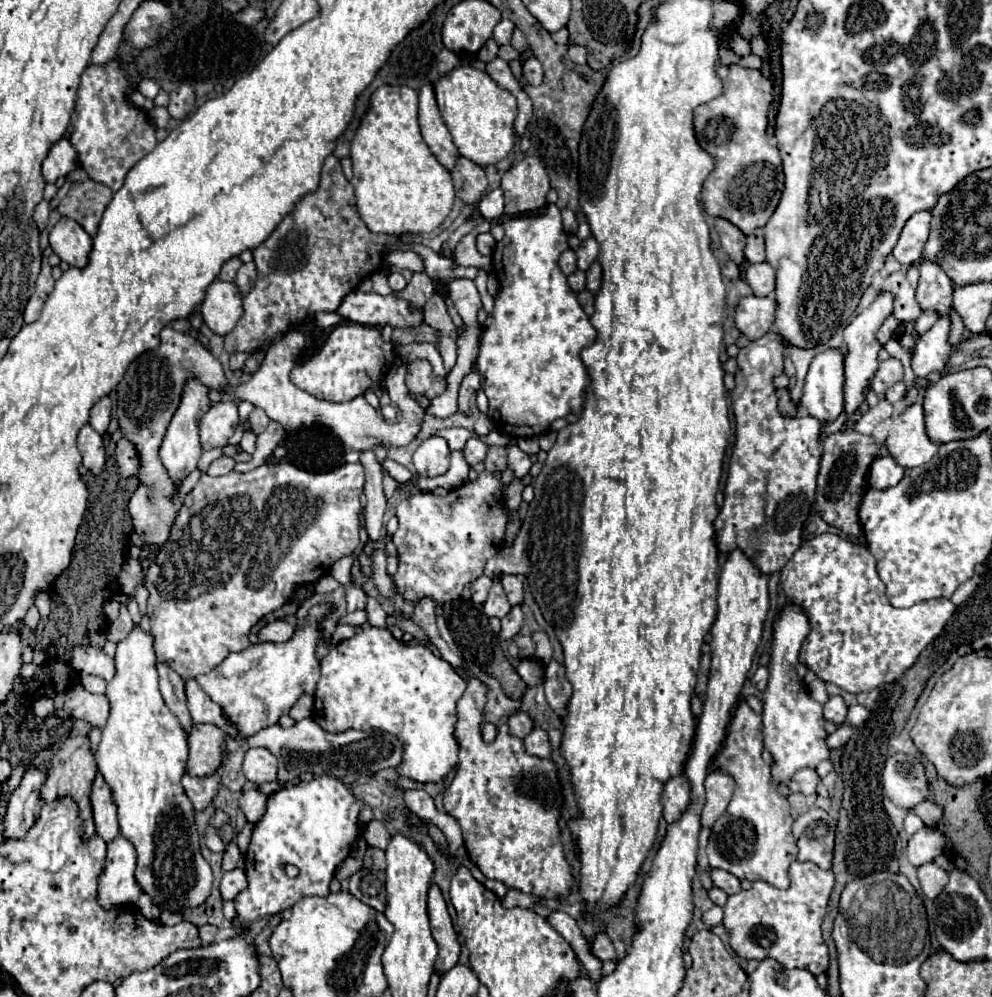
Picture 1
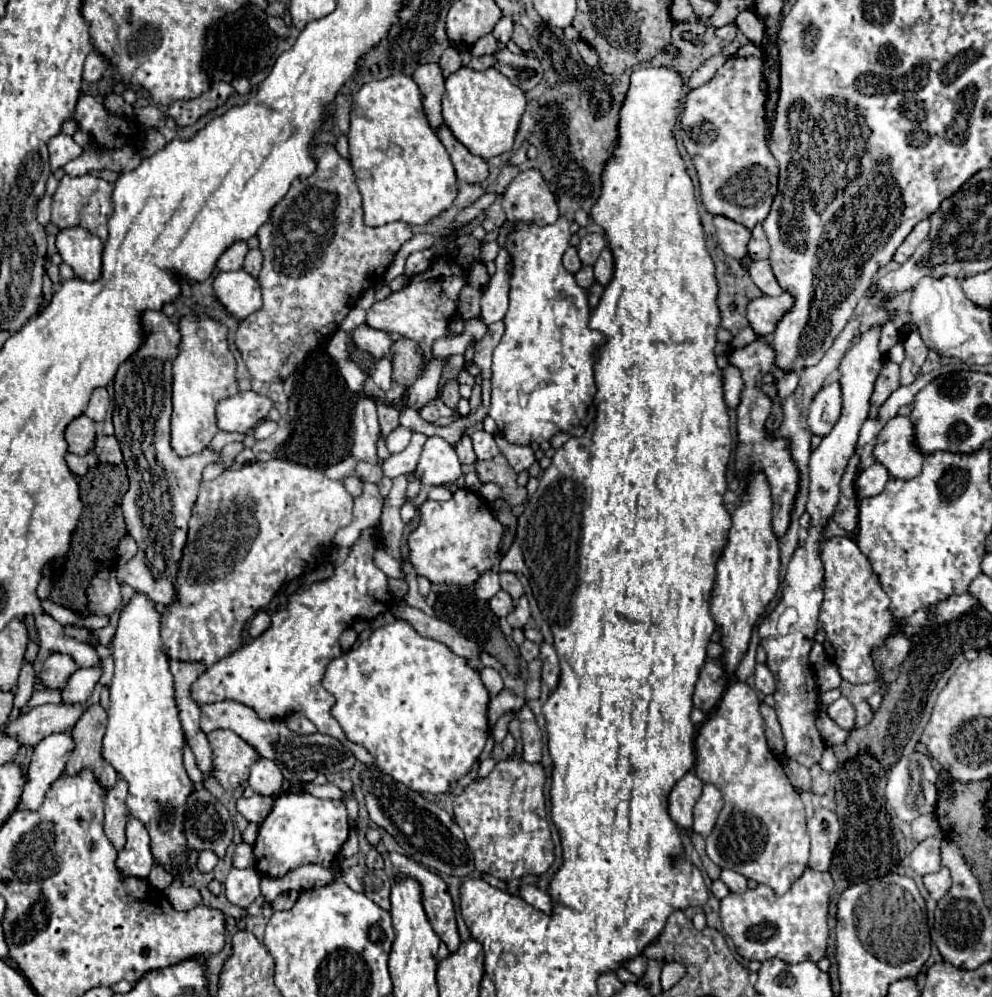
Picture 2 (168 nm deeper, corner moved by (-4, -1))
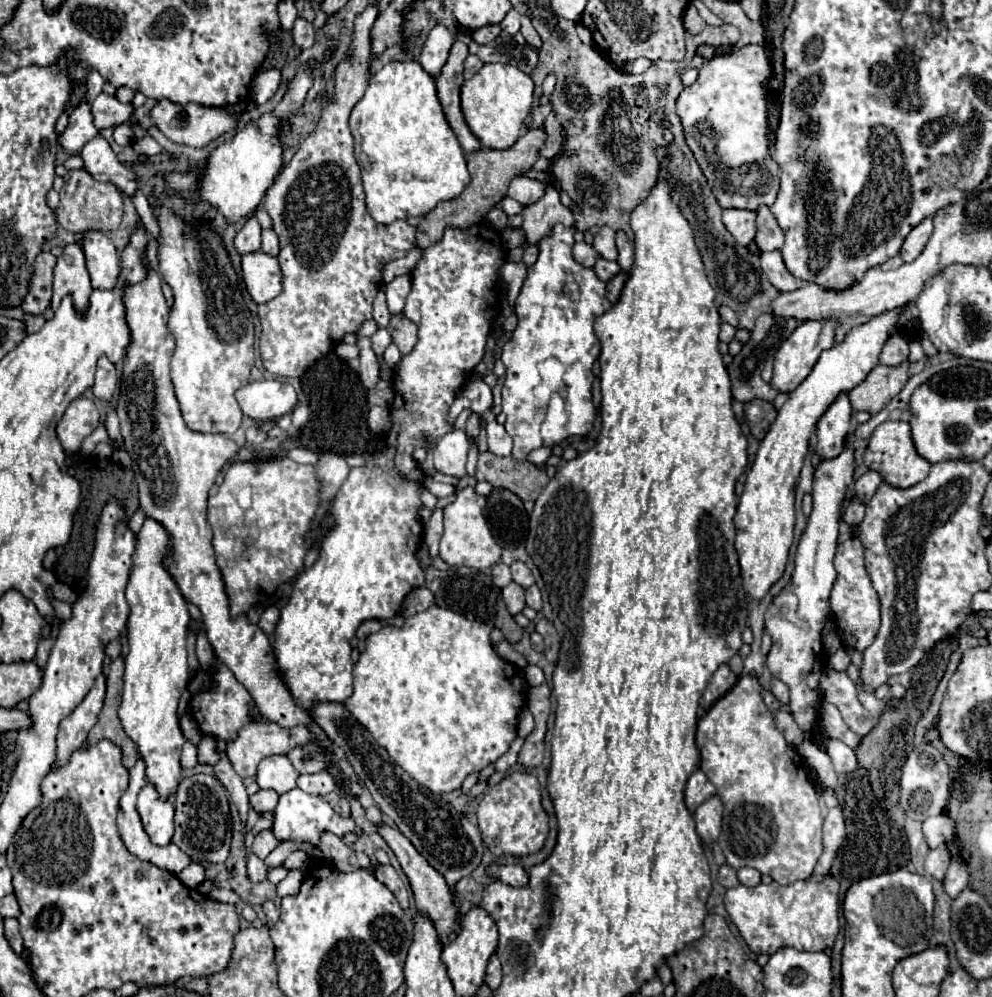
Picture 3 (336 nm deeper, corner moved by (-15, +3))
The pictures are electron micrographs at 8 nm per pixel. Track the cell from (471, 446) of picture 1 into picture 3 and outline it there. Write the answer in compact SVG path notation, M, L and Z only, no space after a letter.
M497 420L487 422L485 426L487 430L487 442L489 442L489 450L497 456L511 456L511 448L513 448L513 440L511 436L505 432L505 426L499 424Z

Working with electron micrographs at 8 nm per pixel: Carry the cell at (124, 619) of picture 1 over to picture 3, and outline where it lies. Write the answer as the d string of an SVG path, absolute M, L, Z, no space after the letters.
M99 676L89 690L89 694L83 698L83 702L59 724L57 732L57 762L55 766L61 766L67 762L67 758L87 742L89 730L95 726L97 716L103 708L105 698L105 676Z

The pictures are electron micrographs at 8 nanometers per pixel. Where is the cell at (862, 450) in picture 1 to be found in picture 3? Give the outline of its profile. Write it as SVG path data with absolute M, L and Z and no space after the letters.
M851 500L851 502L847 504L847 510L845 510L843 520L845 520L849 526L859 526L861 520L863 520L863 516L865 516L865 506L863 506L861 502L857 502L857 500Z

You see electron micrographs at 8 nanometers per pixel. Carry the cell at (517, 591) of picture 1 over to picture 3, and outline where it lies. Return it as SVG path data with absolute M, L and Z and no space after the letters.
M513 562L513 564L511 564L511 574L513 574L513 580L515 580L519 586L523 586L523 588L529 588L529 586L535 582L531 570L529 570L527 564L523 564L523 562Z

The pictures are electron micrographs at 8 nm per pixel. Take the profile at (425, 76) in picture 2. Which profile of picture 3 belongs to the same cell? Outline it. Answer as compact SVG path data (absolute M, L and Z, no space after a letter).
M439 24L431 30L431 34L427 36L427 42L423 44L423 54L419 58L421 66L435 78L439 76L443 64L447 62L447 54L451 50L451 44L455 42L455 38L451 36L451 32Z

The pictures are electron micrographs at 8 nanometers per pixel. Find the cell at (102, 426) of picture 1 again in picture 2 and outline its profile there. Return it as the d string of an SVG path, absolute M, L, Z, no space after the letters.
M98 388L98 390L94 390L84 414L94 422L102 422L106 412L108 412L108 406L110 406L110 396L108 396L106 388Z

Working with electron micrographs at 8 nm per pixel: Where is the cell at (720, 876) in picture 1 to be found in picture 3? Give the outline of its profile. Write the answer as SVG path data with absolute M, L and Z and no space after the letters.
M741 868L741 870L737 870L737 878L745 886L757 886L761 882L761 874L755 868Z

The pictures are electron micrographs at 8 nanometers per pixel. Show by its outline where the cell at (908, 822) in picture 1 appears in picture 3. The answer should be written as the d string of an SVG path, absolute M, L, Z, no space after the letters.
M945 814L931 816L923 822L923 834L927 838L929 848L937 848L937 846L941 846L941 844L955 838L955 824Z

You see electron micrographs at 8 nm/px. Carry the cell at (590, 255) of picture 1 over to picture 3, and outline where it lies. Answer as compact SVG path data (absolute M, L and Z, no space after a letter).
M603 226L599 230L599 234L595 236L593 248L597 250L597 254L601 258L605 258L605 260L617 260L619 252L617 252L617 246L615 246L615 230L609 228L609 226Z

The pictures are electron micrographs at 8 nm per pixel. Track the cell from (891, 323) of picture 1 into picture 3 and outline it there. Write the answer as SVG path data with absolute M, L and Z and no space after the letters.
M899 334L891 336L887 340L887 344L883 346L881 350L881 356L879 356L879 364L885 364L885 366L899 366L903 362L907 362L909 358L909 348L907 348L907 340L901 338Z

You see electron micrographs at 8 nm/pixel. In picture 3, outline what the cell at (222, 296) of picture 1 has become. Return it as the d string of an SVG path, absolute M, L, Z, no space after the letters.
M257 250L255 254L243 256L243 280L257 304L273 300L281 292L281 266L277 256L263 254Z

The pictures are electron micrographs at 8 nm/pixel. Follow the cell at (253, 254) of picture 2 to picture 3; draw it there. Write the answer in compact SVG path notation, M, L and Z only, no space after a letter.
M273 228L263 230L263 246L261 246L261 250L267 252L267 254L273 254L273 256L279 254L279 238L277 238Z

